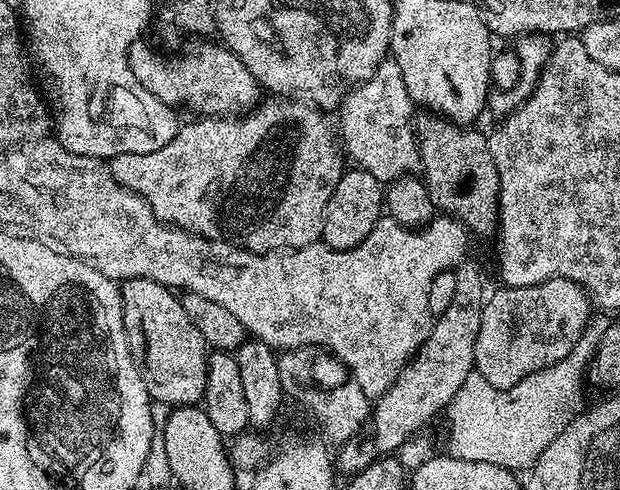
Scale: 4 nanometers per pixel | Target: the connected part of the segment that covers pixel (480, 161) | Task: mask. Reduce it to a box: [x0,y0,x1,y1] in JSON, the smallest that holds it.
[415,116,501,239]

